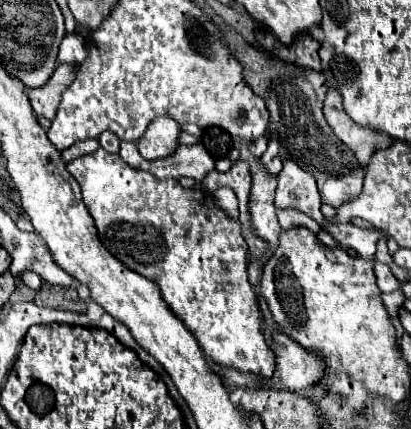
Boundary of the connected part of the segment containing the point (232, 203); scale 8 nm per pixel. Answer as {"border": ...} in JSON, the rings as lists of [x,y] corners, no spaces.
{"border":[[[219,188],[213,192],[213,196],[215,196],[215,204],[219,204],[219,208],[223,208],[231,218],[239,218],[237,196],[231,188]]]}

